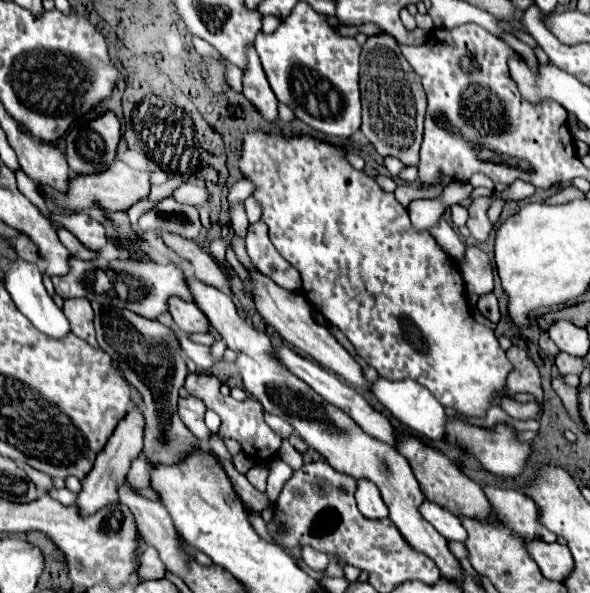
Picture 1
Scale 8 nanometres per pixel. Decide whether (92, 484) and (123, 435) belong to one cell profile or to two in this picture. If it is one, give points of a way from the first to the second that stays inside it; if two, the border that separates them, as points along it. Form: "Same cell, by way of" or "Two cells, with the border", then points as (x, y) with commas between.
Same cell, by way of (94, 479), (107, 469), (123, 447)

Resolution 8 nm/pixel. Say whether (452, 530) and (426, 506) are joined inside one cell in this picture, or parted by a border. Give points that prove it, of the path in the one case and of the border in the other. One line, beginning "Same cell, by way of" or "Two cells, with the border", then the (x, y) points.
Same cell, by way of (445, 528), (441, 519)

